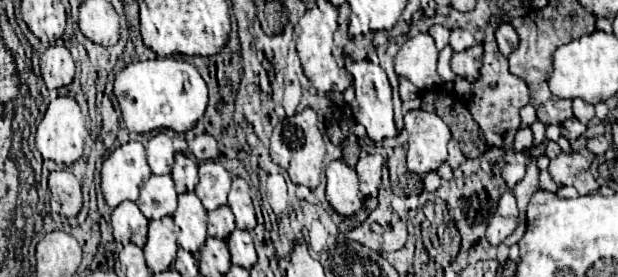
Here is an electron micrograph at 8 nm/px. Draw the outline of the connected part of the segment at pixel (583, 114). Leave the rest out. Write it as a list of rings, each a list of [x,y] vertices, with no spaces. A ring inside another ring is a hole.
[[[574,98],[574,100],[572,100],[572,110],[574,110],[574,116],[576,116],[582,124],[586,124],[586,122],[590,122],[590,120],[594,118],[594,106],[592,106],[592,104],[586,104],[586,102],[580,100],[580,98]]]

